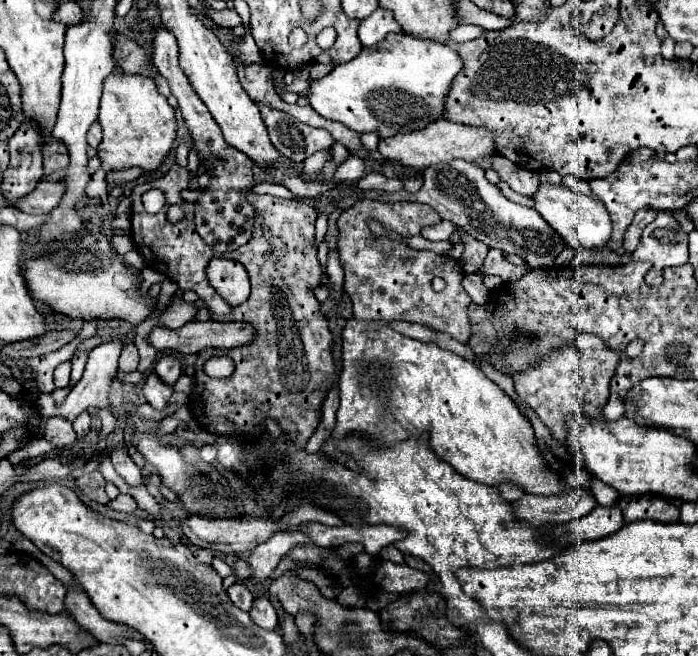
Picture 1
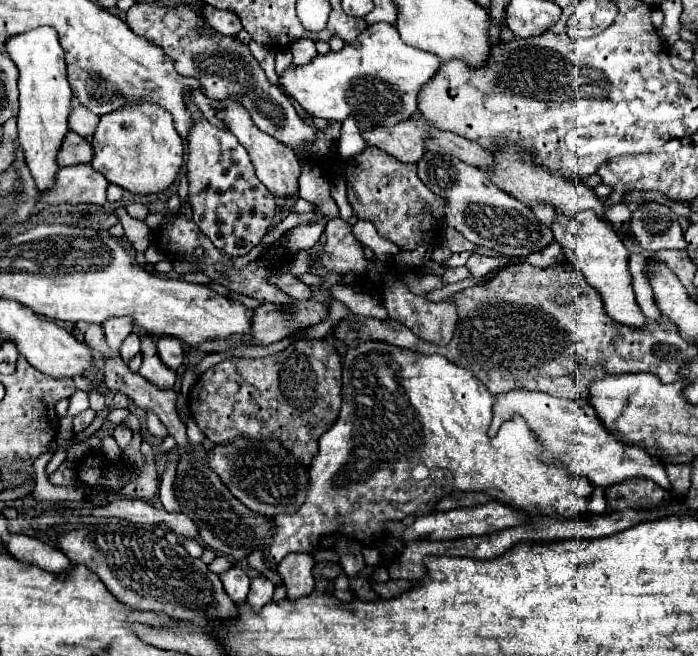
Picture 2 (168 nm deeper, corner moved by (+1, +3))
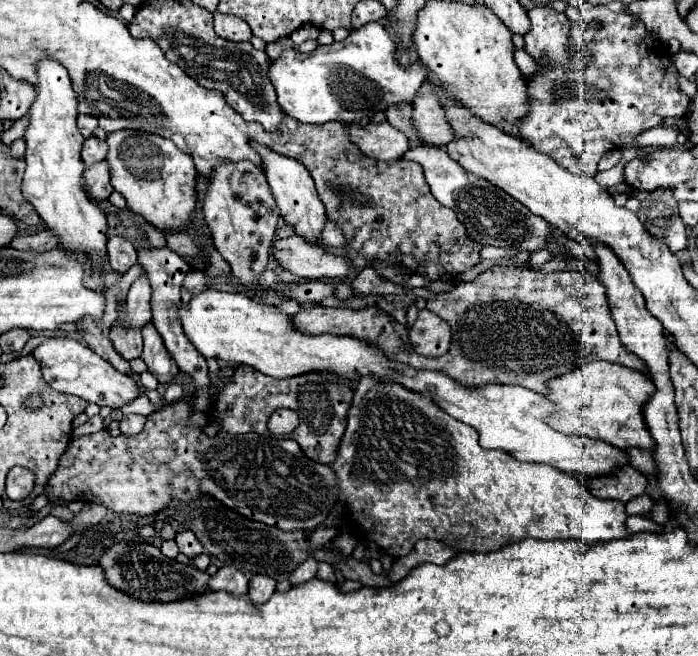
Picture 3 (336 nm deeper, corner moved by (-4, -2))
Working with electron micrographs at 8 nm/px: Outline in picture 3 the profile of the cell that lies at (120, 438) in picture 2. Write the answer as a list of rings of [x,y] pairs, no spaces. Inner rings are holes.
[[[123,415],[121,423],[119,423],[119,429],[121,429],[123,435],[131,437],[131,435],[141,433],[143,425],[145,425],[145,417],[143,415]]]

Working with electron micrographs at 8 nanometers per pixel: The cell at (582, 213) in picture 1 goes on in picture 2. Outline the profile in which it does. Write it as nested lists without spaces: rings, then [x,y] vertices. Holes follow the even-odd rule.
[[[590,210],[578,214],[576,218],[566,218],[564,214],[556,214],[552,232],[554,232],[556,242],[562,246],[566,258],[574,262],[582,270],[586,280],[600,292],[606,314],[614,322],[620,322],[624,326],[644,328],[646,318],[636,302],[636,294],[632,288],[632,276],[628,270],[628,250],[622,238],[618,238],[618,234],[614,234],[614,230],[610,230],[610,226],[606,226],[606,222],[602,222],[602,218],[598,218]]]

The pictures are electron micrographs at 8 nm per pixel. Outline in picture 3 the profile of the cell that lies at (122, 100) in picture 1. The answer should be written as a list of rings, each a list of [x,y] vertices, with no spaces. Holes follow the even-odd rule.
[[[121,129],[121,131],[109,133],[107,147],[109,147],[107,163],[111,167],[111,185],[115,191],[119,191],[125,197],[127,207],[131,211],[145,217],[149,223],[153,223],[161,231],[175,231],[177,227],[183,227],[189,223],[191,211],[195,209],[195,203],[197,203],[197,197],[195,197],[197,169],[193,165],[193,159],[185,151],[175,147],[171,139],[165,139],[161,135],[151,135],[151,133],[139,133],[133,129]]]

